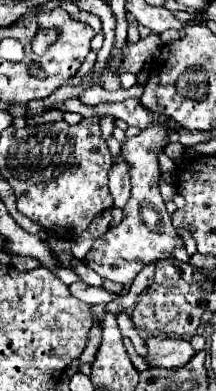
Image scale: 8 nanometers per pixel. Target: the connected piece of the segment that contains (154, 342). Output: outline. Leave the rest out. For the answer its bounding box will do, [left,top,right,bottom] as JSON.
[142,336,194,368]

